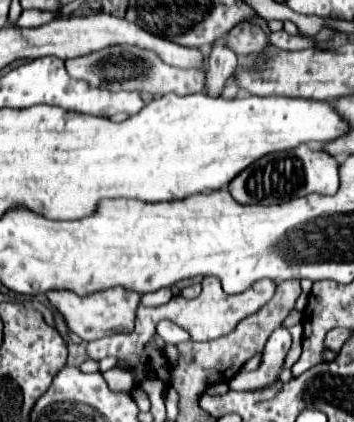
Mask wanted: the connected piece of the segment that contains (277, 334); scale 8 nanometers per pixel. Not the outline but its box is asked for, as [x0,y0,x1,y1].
[228,327,292,391]

